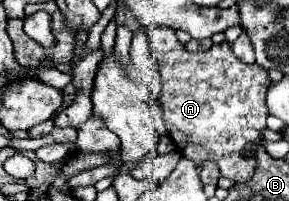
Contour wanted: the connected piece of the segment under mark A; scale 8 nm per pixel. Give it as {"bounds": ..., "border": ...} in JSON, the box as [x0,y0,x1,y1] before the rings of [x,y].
{"bounds":[149,25,271,183],"border":[[[155,25],[149,29],[149,43],[153,49],[153,57],[161,65],[163,91],[159,103],[163,107],[165,129],[175,141],[177,151],[181,151],[183,157],[195,161],[197,167],[201,167],[205,161],[215,161],[221,169],[221,175],[231,179],[233,183],[249,181],[255,169],[255,157],[251,159],[243,157],[243,147],[255,141],[261,143],[261,129],[265,129],[265,119],[269,115],[265,107],[265,93],[267,93],[267,85],[271,83],[267,71],[257,63],[247,65],[239,61],[231,53],[229,43],[215,45],[207,53],[189,53],[185,45],[179,43],[175,31],[163,25]]]}

